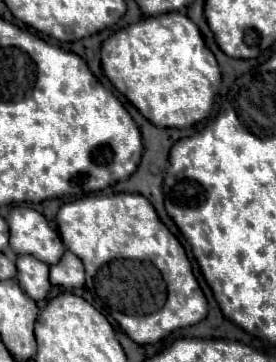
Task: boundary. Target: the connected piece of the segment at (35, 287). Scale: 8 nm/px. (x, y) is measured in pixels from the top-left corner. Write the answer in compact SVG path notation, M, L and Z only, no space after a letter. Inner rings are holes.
M20 255L16 259L16 279L24 293L36 301L46 299L52 287L48 279L48 265L32 255Z

